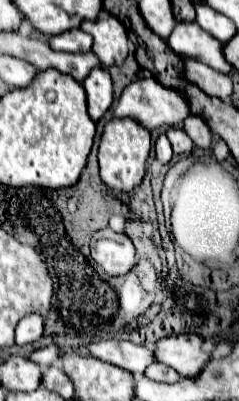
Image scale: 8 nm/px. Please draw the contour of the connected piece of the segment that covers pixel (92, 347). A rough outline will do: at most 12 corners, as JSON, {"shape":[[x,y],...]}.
{"shape":[[109,338],[87,345],[87,355],[143,375],[153,351]]}

